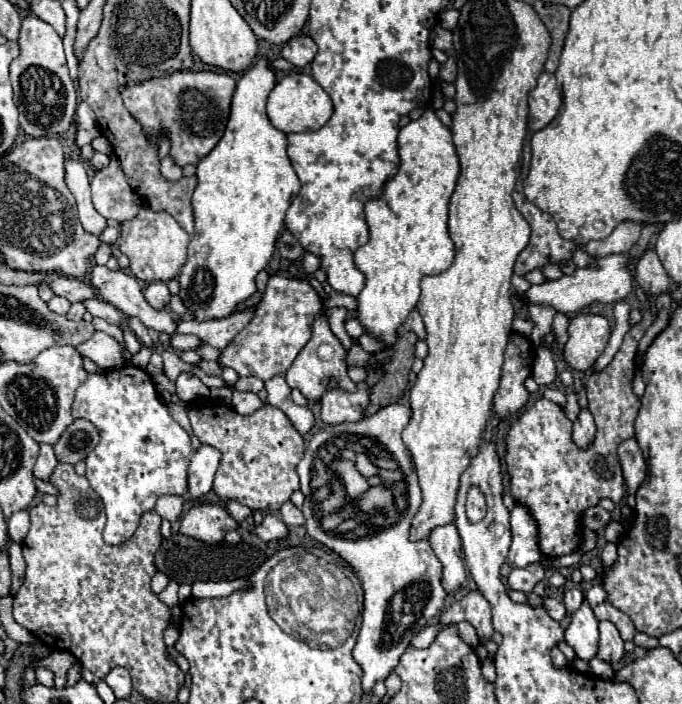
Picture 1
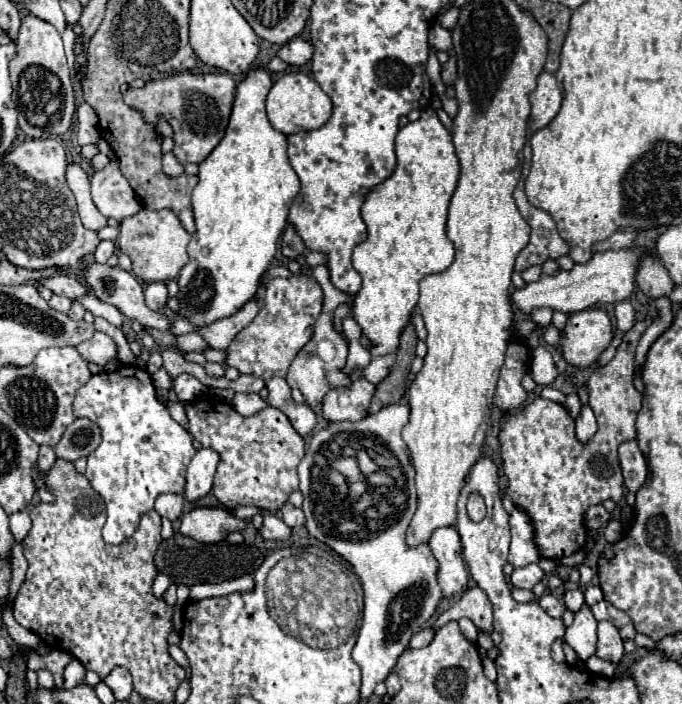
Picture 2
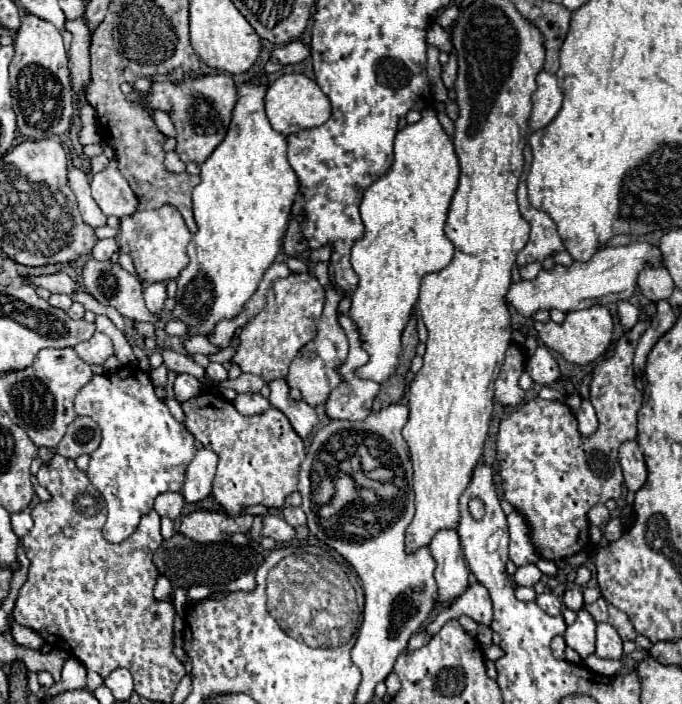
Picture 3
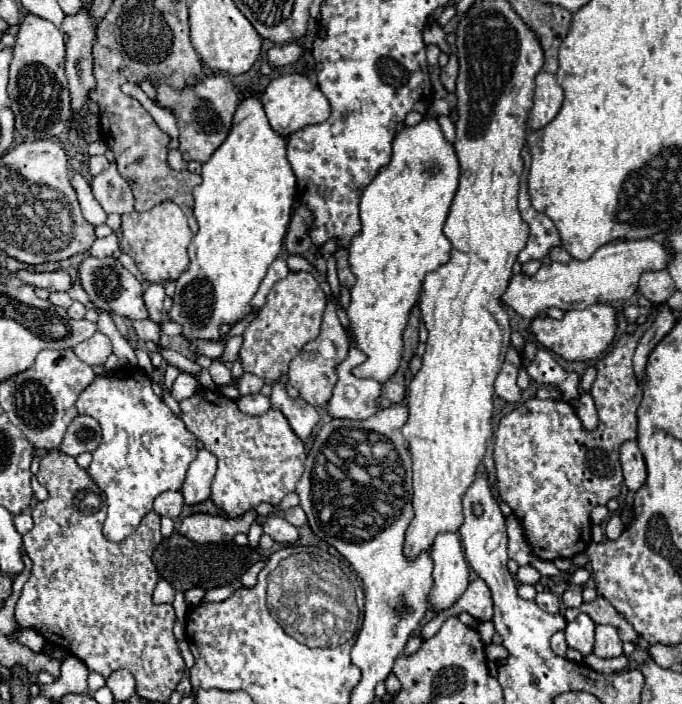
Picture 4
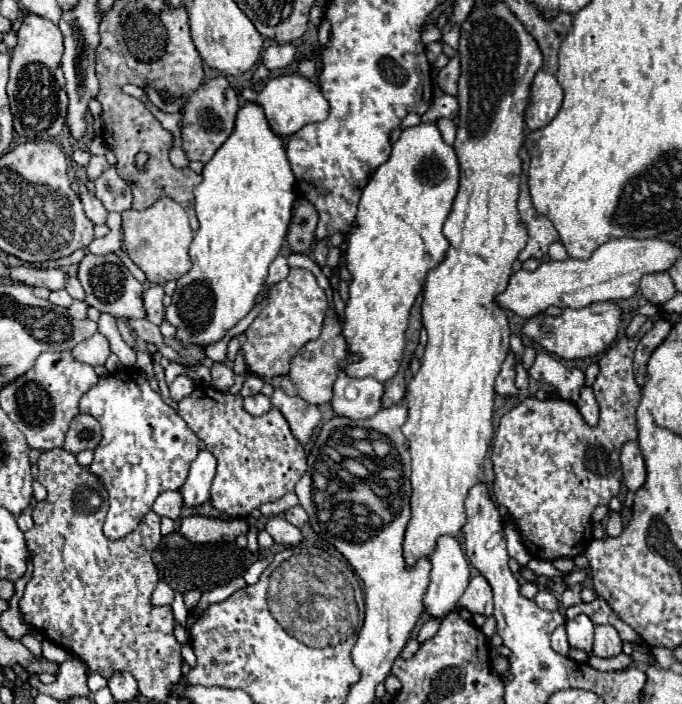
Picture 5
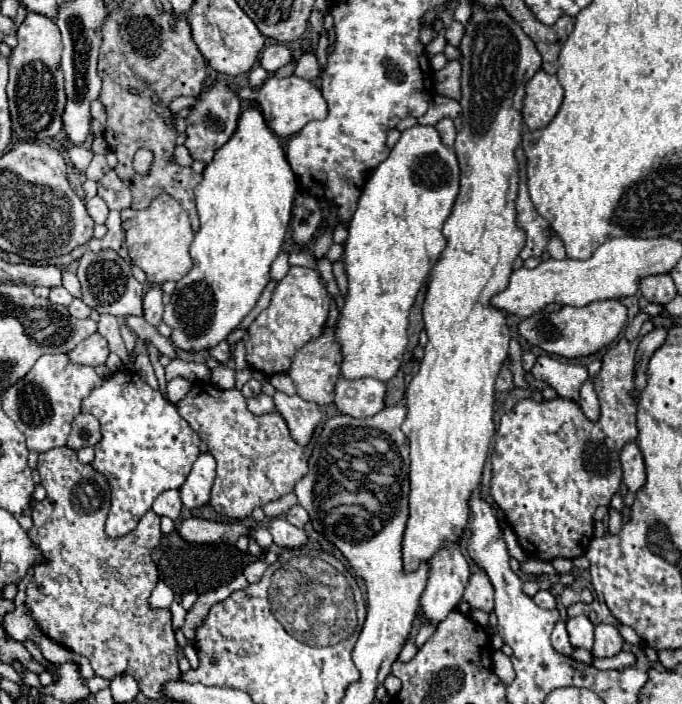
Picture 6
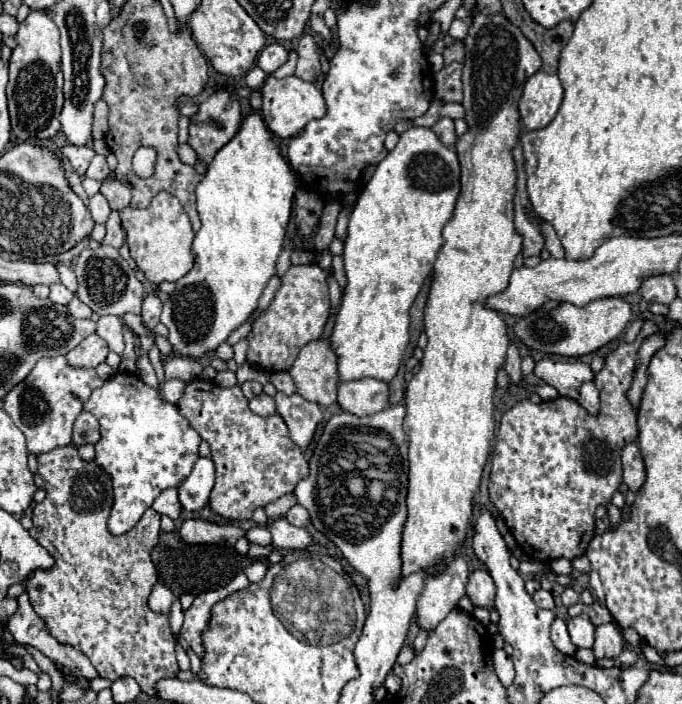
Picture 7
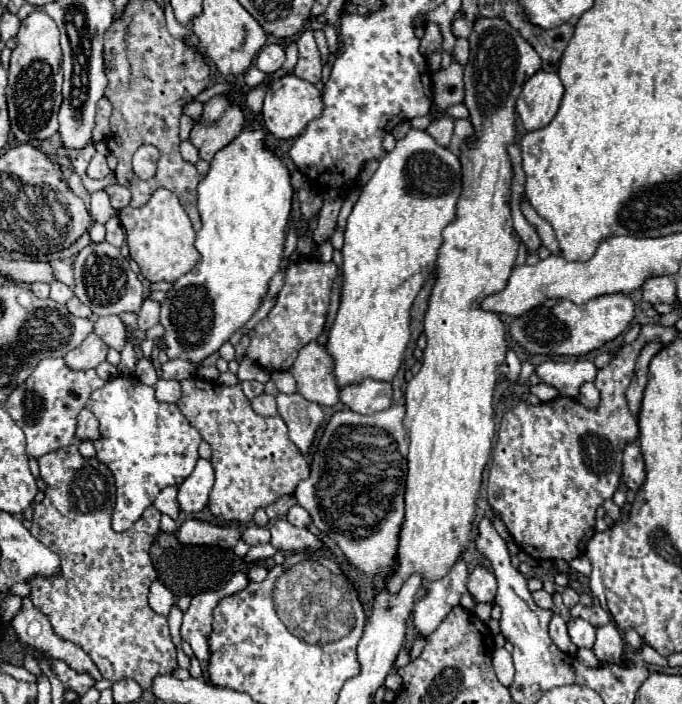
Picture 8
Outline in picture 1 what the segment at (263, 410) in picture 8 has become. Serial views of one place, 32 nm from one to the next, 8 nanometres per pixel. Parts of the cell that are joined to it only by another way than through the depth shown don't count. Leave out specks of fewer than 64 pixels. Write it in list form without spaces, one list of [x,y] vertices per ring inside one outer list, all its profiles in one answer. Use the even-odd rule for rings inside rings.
[[[234,390],[234,396],[232,396],[232,408],[234,408],[238,414],[252,414],[252,412],[256,412],[260,406],[262,406],[262,402],[260,402],[258,394]]]

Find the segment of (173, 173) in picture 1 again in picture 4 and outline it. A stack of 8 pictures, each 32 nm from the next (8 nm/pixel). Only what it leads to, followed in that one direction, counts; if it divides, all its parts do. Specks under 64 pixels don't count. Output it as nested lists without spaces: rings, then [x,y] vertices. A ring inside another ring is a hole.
[[[170,150],[170,152],[168,152],[168,166],[170,166],[172,170],[176,170],[176,172],[186,170],[186,162],[184,162],[184,158],[182,158],[182,154],[180,154],[178,150]]]

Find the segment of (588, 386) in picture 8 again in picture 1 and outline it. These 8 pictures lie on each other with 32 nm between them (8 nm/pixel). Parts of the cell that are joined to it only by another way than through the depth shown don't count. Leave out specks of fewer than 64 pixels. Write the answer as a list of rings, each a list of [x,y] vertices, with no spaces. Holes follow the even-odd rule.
[[[580,410],[578,418],[574,422],[574,428],[572,428],[572,440],[574,440],[574,444],[580,450],[590,448],[590,444],[594,440],[594,434],[596,434],[596,426],[594,426],[592,414],[588,410]]]

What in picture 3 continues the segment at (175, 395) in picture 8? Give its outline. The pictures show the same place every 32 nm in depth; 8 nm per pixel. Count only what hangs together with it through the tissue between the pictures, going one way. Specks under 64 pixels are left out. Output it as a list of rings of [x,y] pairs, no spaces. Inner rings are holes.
[[[178,374],[176,376],[176,382],[174,382],[174,394],[176,394],[176,400],[178,402],[184,402],[184,400],[190,400],[190,398],[196,398],[200,392],[202,392],[202,382],[198,382],[194,376],[190,374]]]

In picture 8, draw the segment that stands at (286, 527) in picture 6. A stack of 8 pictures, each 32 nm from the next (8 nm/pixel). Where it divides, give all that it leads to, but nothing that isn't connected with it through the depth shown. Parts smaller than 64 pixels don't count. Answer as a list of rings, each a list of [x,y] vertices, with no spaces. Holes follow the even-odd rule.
[[[286,518],[274,520],[270,526],[272,540],[270,544],[280,552],[300,552],[306,548],[322,548],[322,542],[306,528],[296,528],[288,524]]]

